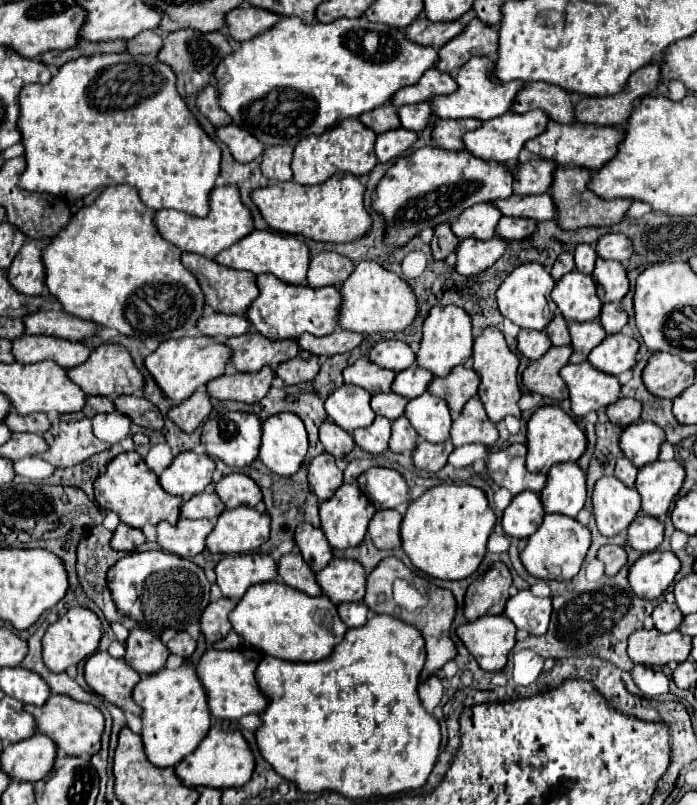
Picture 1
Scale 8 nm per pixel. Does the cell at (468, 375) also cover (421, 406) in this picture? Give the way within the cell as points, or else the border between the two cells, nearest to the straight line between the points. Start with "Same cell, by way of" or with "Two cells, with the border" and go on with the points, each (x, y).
Two cells, with the border (427, 390), (428, 393), (446, 401), (453, 418)

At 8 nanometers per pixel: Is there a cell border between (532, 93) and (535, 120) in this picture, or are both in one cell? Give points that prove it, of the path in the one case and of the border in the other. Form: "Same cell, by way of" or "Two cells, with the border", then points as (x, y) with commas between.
Two cells, with the border (510, 112), (524, 114), (528, 111), (540, 109), (540, 111), (544, 111), (544, 113), (548, 114), (549, 120)

